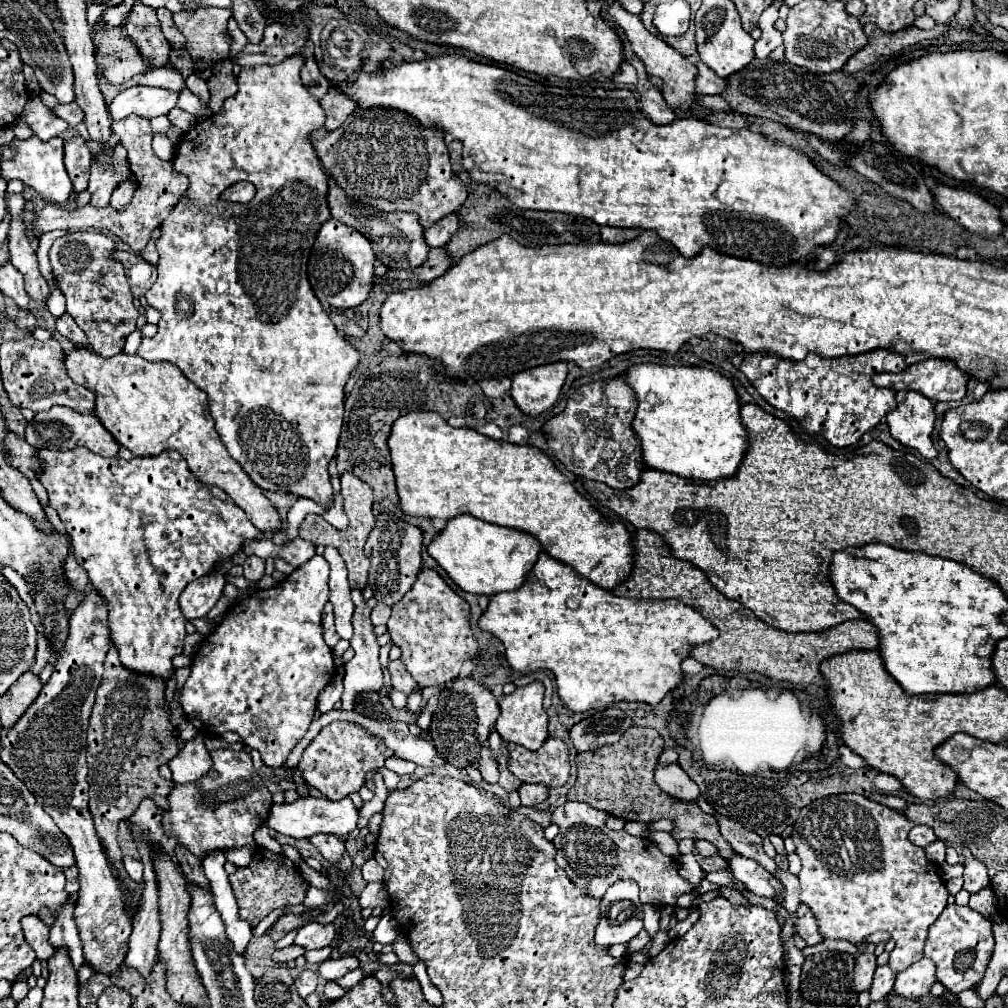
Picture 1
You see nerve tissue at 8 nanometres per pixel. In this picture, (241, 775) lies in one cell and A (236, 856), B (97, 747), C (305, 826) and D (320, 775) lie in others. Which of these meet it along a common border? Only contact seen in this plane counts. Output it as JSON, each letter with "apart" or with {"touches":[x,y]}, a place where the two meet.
{"A":{"touches":[237,847]},"B":{"touches":[167,798]},"C":{"touches":[269,812]},"D":"apart"}

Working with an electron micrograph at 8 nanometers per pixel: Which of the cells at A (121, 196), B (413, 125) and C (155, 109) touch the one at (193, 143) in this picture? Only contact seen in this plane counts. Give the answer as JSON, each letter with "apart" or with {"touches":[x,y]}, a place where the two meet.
{"A":"apart","B":{"touches":[314,150]},"C":"apart"}

